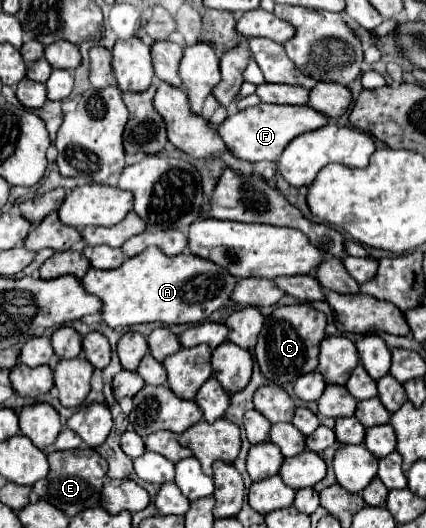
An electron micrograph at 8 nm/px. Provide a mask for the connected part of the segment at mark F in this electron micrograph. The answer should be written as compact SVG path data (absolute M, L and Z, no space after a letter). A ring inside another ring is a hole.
M260 103L258 107L248 107L238 111L236 115L228 117L220 127L218 133L224 139L226 147L244 161L274 161L282 155L286 145L308 131L316 131L330 123L330 117L310 109L308 105L268 105Z

